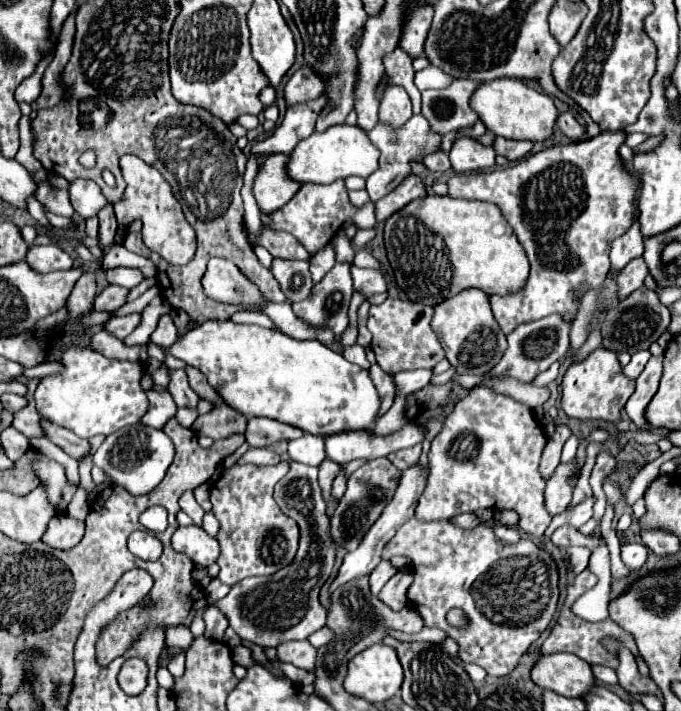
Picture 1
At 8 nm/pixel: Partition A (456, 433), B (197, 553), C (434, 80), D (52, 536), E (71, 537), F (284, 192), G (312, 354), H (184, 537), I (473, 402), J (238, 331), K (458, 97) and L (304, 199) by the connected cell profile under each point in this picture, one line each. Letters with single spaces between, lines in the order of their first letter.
A I
B H
C
D E
F
G J
K
L

